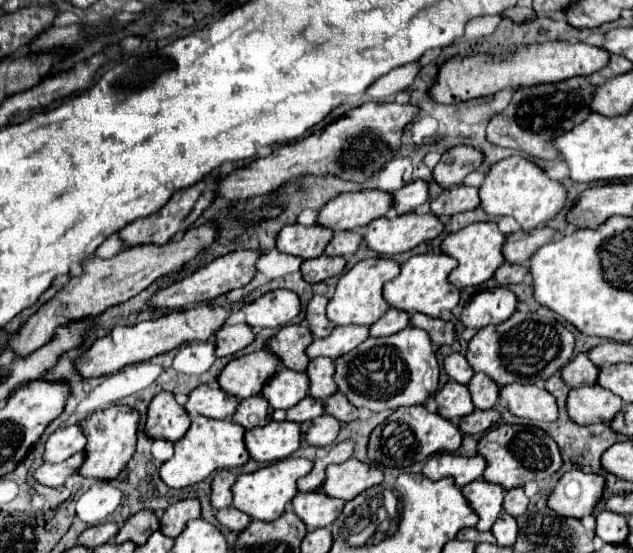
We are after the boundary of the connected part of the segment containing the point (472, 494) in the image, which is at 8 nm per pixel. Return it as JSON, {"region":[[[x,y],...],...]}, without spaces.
{"region":[[[479,478],[479,480],[463,486],[461,490],[463,490],[463,496],[469,500],[469,504],[473,506],[473,510],[479,514],[479,522],[477,522],[479,532],[491,530],[497,516],[503,512],[505,488]]]}

